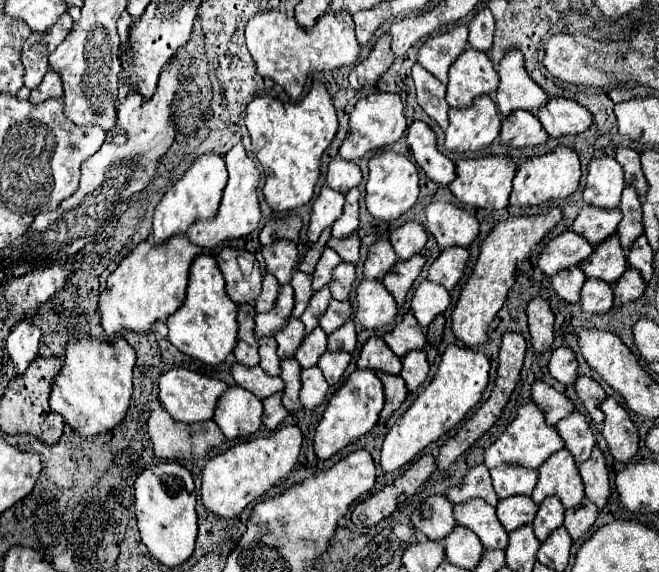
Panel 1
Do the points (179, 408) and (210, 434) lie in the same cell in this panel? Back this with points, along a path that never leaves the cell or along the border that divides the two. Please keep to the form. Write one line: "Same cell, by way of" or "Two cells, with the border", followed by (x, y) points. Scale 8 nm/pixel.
Two cells, with the border (158, 399), (160, 400), (160, 403), (165, 407), (165, 410), (175, 420), (178, 420), (179, 422), (192, 424), (206, 422), (207, 420), (213, 419)

